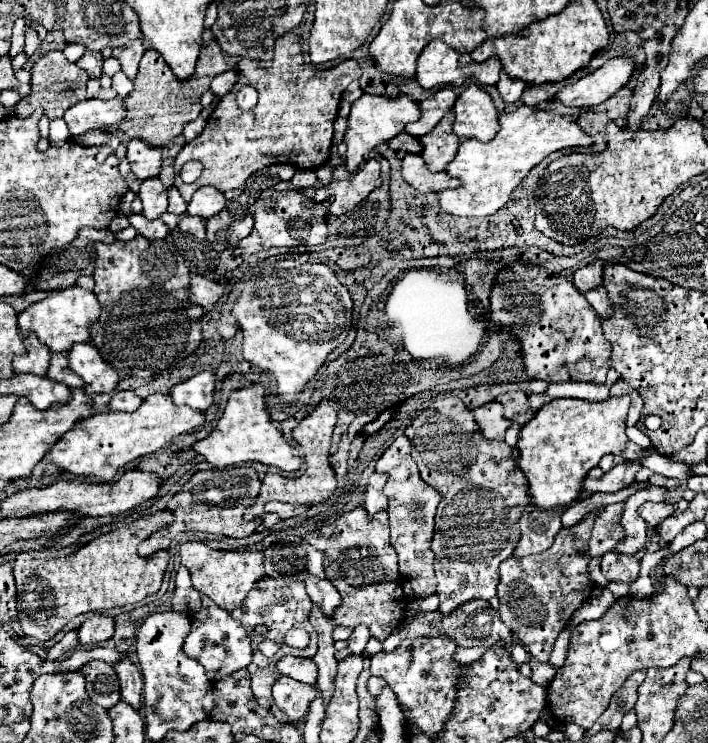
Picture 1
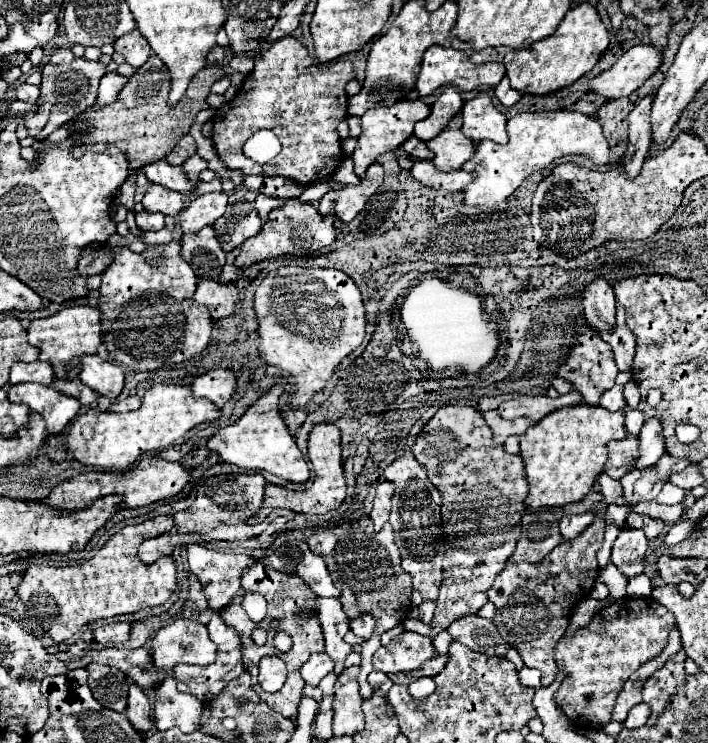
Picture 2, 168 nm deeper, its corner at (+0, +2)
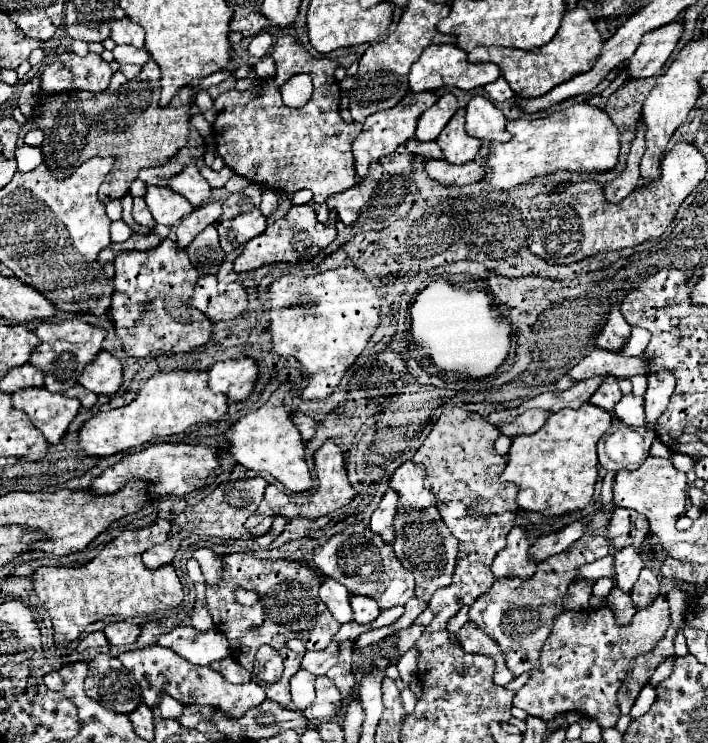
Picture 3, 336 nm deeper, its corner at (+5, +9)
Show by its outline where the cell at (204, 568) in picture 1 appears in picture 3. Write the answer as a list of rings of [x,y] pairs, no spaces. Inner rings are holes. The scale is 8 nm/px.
[[[208,548],[194,550],[192,556],[198,560],[198,564],[200,564],[204,576],[206,576],[206,584],[208,584],[208,586],[216,586],[216,584],[222,580],[222,572],[224,572],[224,570],[222,570],[222,558],[216,556],[216,554],[214,554],[212,550],[208,550]]]

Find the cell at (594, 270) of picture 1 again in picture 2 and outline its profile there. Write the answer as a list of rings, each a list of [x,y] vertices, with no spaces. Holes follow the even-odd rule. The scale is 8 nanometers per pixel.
[[[603,277],[593,279],[585,287],[581,295],[581,303],[583,303],[585,319],[595,331],[605,331],[615,325],[615,303],[617,301],[615,301],[611,285]]]

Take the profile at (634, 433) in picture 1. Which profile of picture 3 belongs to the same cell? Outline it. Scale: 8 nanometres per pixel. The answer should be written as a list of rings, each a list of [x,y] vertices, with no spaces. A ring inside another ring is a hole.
[[[622,396],[614,408],[616,418],[628,426],[644,426],[644,398],[642,396]]]

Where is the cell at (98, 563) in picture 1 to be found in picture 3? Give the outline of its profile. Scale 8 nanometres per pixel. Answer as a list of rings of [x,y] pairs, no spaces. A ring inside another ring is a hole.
[[[158,520],[144,530],[124,530],[114,542],[106,544],[102,552],[88,564],[78,568],[50,568],[42,566],[32,576],[34,590],[42,604],[48,608],[54,624],[56,646],[66,646],[80,638],[84,628],[92,622],[118,616],[122,620],[132,616],[150,616],[166,612],[182,604],[182,584],[172,566],[148,570],[142,564],[142,554],[154,546],[154,542],[166,542],[170,534],[170,522]]]

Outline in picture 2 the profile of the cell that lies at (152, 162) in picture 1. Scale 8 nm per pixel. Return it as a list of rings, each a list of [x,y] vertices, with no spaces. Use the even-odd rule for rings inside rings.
[[[159,159],[155,163],[143,165],[139,169],[139,173],[143,173],[151,183],[163,185],[163,187],[179,191],[179,193],[191,193],[193,187],[195,187],[191,181],[187,181],[185,171],[181,167],[169,165],[165,159]]]

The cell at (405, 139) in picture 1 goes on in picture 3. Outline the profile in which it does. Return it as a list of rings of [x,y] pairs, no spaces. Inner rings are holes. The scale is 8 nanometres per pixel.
[[[412,138],[412,140],[408,140],[406,150],[416,154],[416,156],[422,156],[426,160],[432,160],[432,158],[440,160],[442,158],[442,150],[440,150],[440,146],[436,142],[418,142],[416,138]]]

